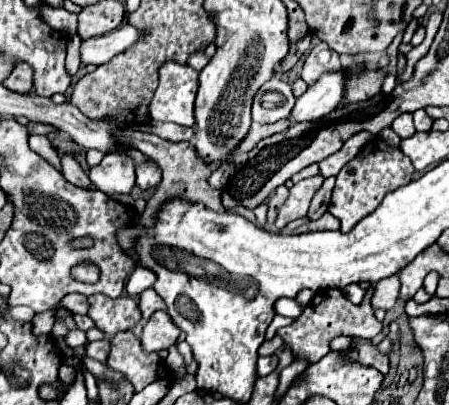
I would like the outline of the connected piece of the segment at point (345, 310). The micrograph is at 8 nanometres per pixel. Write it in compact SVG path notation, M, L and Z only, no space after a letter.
M367 289L367 295L361 305L353 305L349 299L345 299L343 291L319 291L311 299L311 305L305 307L301 317L297 317L291 325L279 329L279 335L285 343L291 345L291 351L295 359L309 359L311 363L319 361L329 353L329 341L337 335L359 335L361 339L373 339L381 333L383 325L375 319L371 309L371 295L373 289Z

